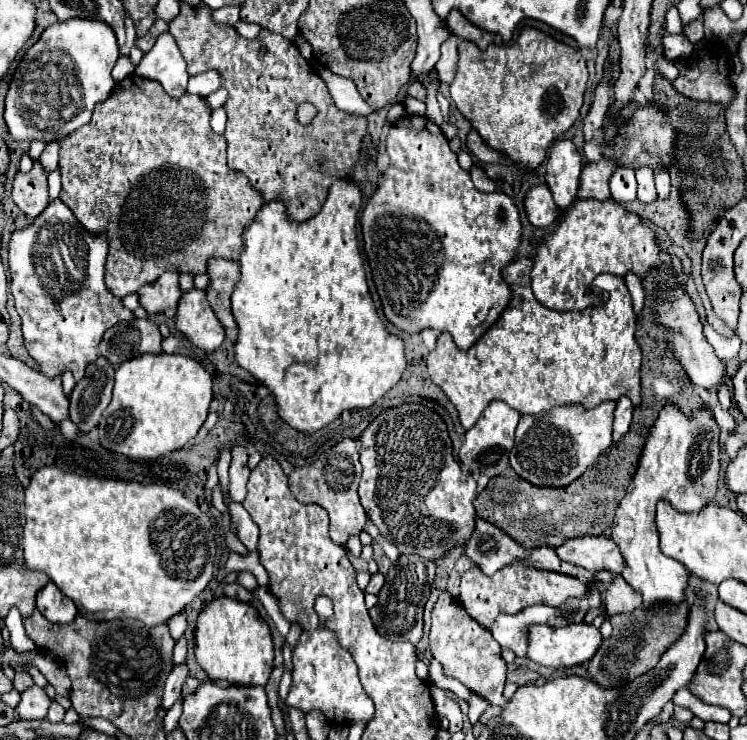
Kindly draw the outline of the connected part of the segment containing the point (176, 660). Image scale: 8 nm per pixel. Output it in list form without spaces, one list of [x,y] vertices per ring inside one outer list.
[[[183,636],[176,642],[173,650],[173,667],[186,661],[187,651],[187,640]]]

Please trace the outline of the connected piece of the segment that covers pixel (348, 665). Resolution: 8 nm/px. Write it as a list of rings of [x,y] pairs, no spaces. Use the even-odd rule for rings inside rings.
[[[318,629],[318,631],[302,631],[298,647],[292,651],[292,663],[294,663],[294,673],[292,673],[292,687],[286,697],[286,703],[308,713],[308,711],[322,711],[332,723],[348,723],[348,721],[362,721],[368,723],[374,717],[374,703],[362,689],[362,683],[358,679],[358,667],[352,659],[352,655],[338,645],[338,639],[334,633],[328,629]]]

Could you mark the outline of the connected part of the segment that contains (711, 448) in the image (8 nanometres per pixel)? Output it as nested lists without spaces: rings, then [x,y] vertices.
[[[666,405],[650,429],[636,475],[628,485],[626,497],[616,509],[612,541],[618,543],[628,563],[622,571],[622,577],[632,585],[636,593],[642,595],[646,607],[656,607],[662,603],[680,605],[686,599],[688,569],[660,551],[656,503],[668,501],[676,511],[698,513],[704,509],[704,505],[714,501],[718,485],[722,483],[718,433],[720,429],[708,407],[688,419],[674,405]]]

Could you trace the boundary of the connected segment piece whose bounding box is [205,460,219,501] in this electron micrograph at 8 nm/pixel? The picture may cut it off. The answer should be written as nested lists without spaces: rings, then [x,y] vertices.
[[[218,460],[212,464],[208,472],[208,478],[205,484],[205,497],[209,501],[211,500],[212,491],[219,481],[218,474],[217,474],[217,465],[218,465]]]

